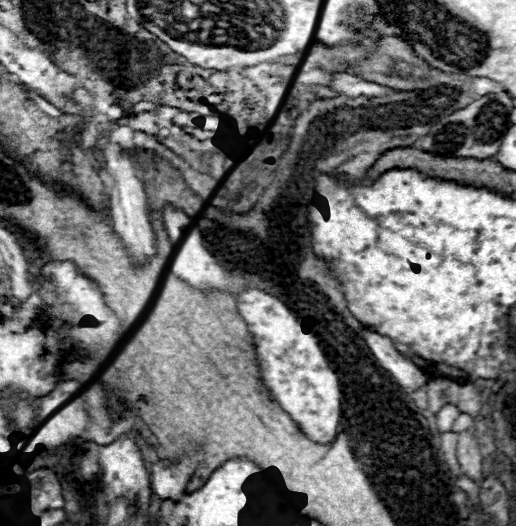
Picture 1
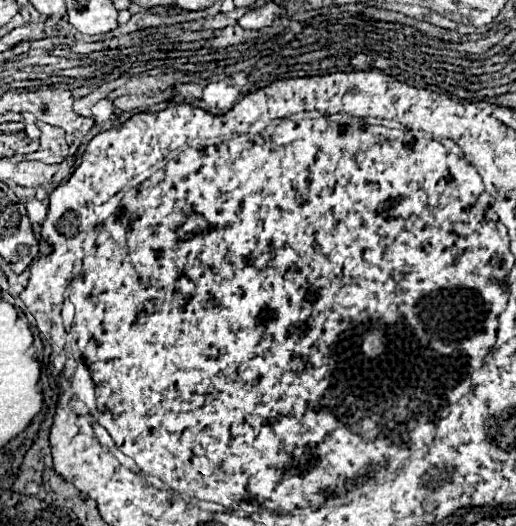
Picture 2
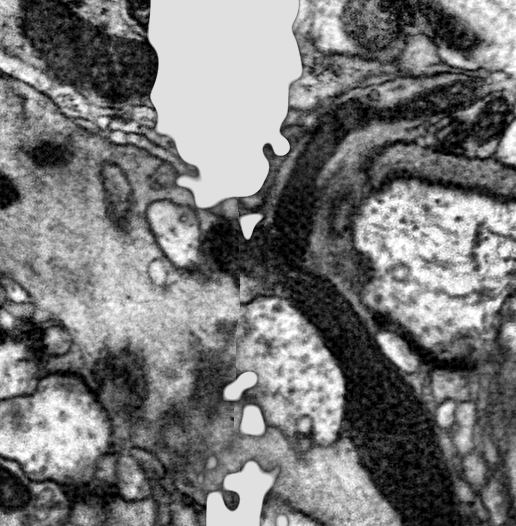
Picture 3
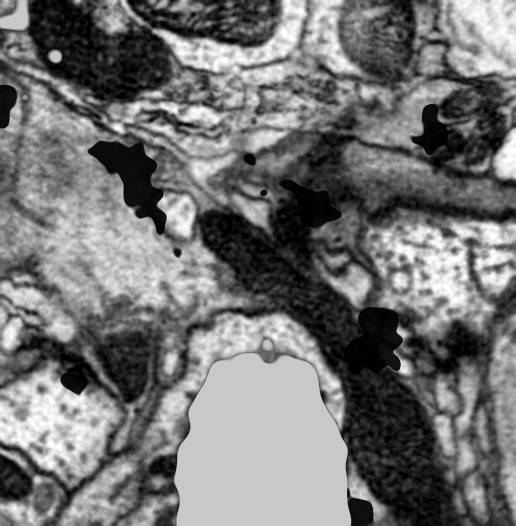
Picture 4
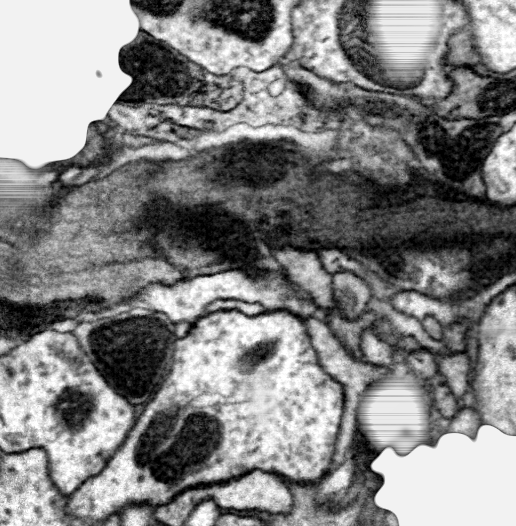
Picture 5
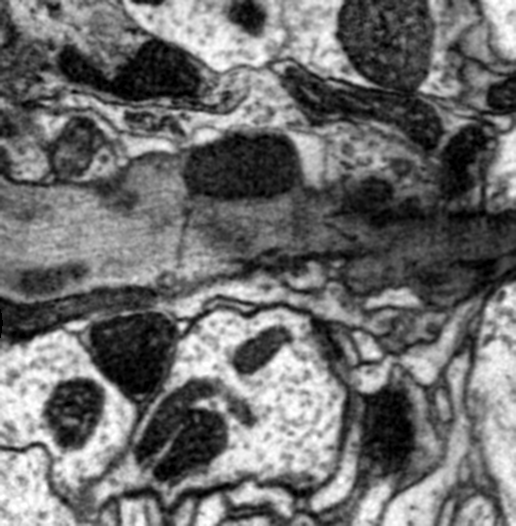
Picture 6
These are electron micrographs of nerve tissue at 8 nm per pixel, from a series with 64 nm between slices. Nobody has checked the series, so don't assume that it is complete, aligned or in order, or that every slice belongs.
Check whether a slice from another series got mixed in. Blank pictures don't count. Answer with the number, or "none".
2

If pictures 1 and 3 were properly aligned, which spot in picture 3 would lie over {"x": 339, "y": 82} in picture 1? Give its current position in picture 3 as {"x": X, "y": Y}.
{"x": 349, "y": 79}

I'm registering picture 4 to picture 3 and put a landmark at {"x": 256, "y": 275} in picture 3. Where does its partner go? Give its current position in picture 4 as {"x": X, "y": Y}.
{"x": 256, "y": 285}

